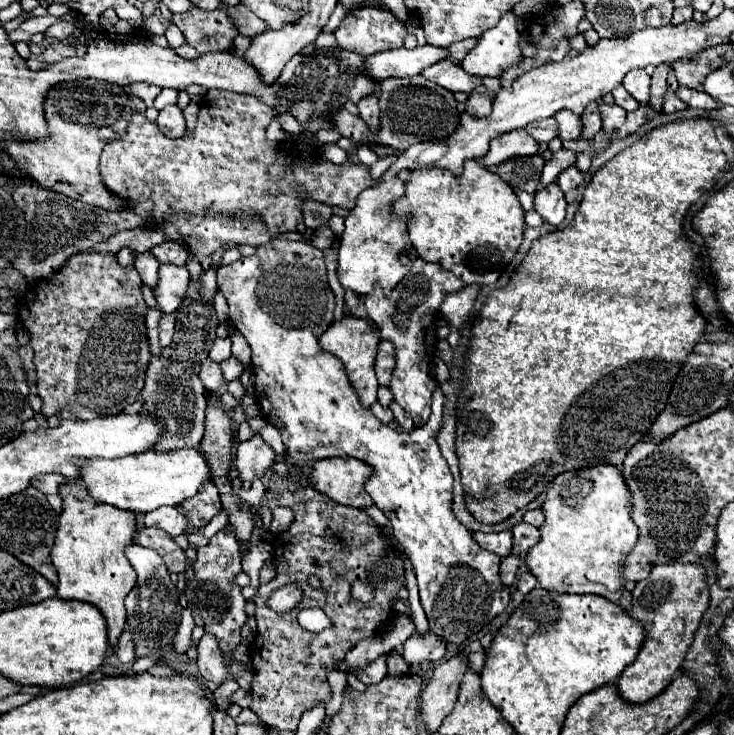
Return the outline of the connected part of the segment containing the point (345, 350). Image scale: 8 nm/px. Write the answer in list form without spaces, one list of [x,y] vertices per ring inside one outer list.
[[[348,316],[348,318],[340,318],[340,320],[332,322],[328,326],[328,330],[320,336],[320,346],[342,360],[342,364],[348,372],[348,378],[354,384],[354,388],[358,390],[358,396],[360,396],[364,408],[370,408],[370,404],[376,402],[378,380],[374,374],[374,360],[376,360],[378,342],[380,342],[378,332],[374,332],[364,318],[356,318],[356,316]]]

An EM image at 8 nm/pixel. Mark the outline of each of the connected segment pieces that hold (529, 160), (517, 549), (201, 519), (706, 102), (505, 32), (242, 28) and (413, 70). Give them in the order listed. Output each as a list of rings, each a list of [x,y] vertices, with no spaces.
[[[534,154],[534,156],[510,158],[504,164],[492,166],[492,172],[498,174],[502,180],[506,180],[510,186],[520,188],[520,190],[516,190],[516,194],[522,202],[522,208],[528,212],[534,208],[534,204],[532,204],[534,196],[532,194],[536,192],[536,186],[540,182],[542,166],[544,166],[544,158],[540,154]]]
[[[518,522],[518,524],[512,528],[512,534],[514,534],[512,554],[516,554],[516,556],[526,554],[532,546],[536,546],[536,542],[538,542],[538,538],[540,538],[538,528],[534,528],[532,524],[526,524],[526,522]]]
[[[212,482],[204,484],[204,488],[200,488],[200,492],[192,500],[184,500],[184,504],[180,504],[178,510],[188,520],[188,528],[184,530],[184,534],[192,534],[200,530],[220,512],[220,500],[218,500],[216,486]]]
[[[680,86],[678,92],[680,100],[684,100],[690,108],[702,108],[702,110],[716,110],[718,102],[712,100],[712,96],[708,96],[704,90],[692,90],[692,88],[684,88]]]
[[[508,12],[500,18],[498,26],[482,34],[476,50],[470,50],[462,60],[462,68],[472,76],[502,76],[508,68],[524,60],[518,42],[516,14]]]
[[[244,4],[226,6],[226,12],[228,12],[230,20],[236,24],[238,32],[240,32],[242,36],[252,38],[252,36],[258,36],[258,34],[262,34],[262,32],[268,30],[266,24],[264,24],[264,20],[256,18],[256,14],[254,14],[250,8],[246,8]]]
[[[430,44],[418,46],[414,50],[406,50],[406,48],[384,50],[368,58],[366,72],[376,82],[382,82],[384,78],[390,78],[390,76],[416,76],[424,68],[436,62],[442,62],[446,58],[448,58],[446,48],[436,48]]]

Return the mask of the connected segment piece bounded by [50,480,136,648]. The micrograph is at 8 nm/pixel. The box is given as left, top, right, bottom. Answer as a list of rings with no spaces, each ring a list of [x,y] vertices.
[[[80,480],[60,486],[60,496],[64,500],[64,510],[60,514],[56,542],[50,552],[60,578],[56,586],[58,598],[80,600],[96,606],[106,618],[108,644],[114,648],[126,624],[124,598],[136,584],[136,572],[124,554],[124,548],[136,534],[134,514],[110,504],[98,504]]]

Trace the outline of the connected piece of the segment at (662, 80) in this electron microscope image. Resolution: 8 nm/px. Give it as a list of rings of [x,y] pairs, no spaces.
[[[660,64],[656,66],[654,74],[652,74],[652,94],[650,94],[650,106],[656,108],[658,112],[662,110],[662,100],[664,100],[664,94],[668,90],[668,84],[666,84],[666,76],[670,72],[670,64]]]

